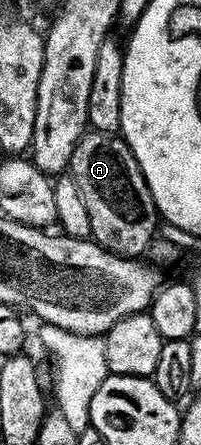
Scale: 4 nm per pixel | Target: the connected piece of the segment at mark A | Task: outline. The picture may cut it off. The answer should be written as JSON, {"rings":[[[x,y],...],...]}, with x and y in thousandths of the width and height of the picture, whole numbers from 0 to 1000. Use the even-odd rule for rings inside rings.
{"rings":[[[433,292],[353,348],[338,384],[398,425],[398,443],[418,443],[418,470],[438,470],[438,497],[458,503],[448,524],[468,544],[562,573],[721,575],[776,535],[766,517],[796,503],[796,485],[786,463],[766,458],[756,434],[716,407],[716,389],[627,315],[537,294]]]}

